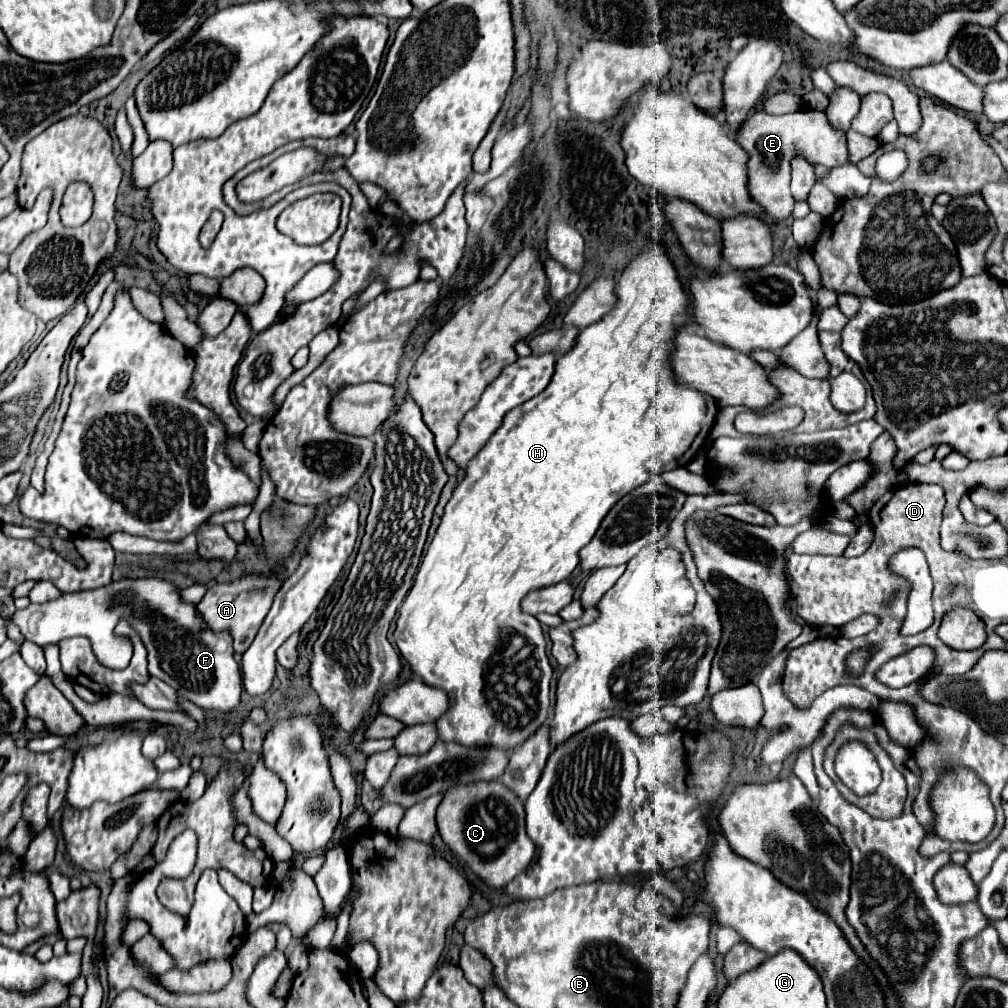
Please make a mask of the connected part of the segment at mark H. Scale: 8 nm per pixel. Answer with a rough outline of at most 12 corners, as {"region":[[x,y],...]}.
{"region":[[654,240],[468,462],[394,640],[510,750],[550,712],[530,590],[716,418]]}

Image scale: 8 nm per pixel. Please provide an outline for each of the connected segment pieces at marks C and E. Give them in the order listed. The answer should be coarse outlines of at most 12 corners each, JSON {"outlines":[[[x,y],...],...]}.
{"outlines":[[[498,780],[450,788],[446,846],[494,888],[536,856],[524,802]],[[756,110],[736,134],[750,194],[790,214],[790,162],[848,164],[824,112]]]}

